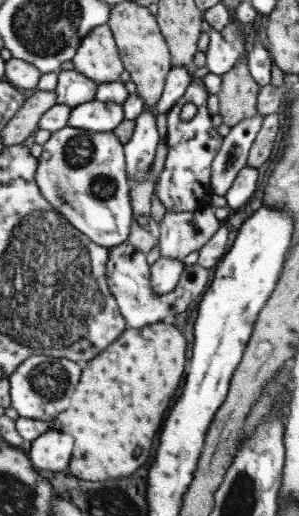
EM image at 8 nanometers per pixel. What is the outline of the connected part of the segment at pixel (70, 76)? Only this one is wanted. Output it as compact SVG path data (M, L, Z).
M74 68L58 72L58 85L54 91L58 94L59 104L75 108L94 101L99 85Z

